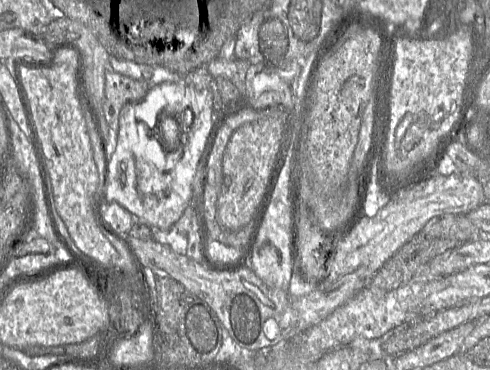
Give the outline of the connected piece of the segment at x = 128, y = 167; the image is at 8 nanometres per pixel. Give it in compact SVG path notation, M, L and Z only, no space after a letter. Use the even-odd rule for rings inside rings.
M177 81L172 83L161 83L150 88L146 96L137 103L128 103L120 111L119 124L117 133L117 143L114 151L110 154L108 162L108 180L106 185L105 200L108 202L114 202L122 206L129 213L131 213L137 221L144 222L150 227L154 227L163 231L170 230L174 224L182 216L185 209L193 204L193 190L192 182L193 178L198 170L200 160L204 158L205 151L207 149L208 140L211 135L214 126L214 111L212 92L210 89L195 90L194 87L186 85L183 81ZM162 115L169 115L175 118L177 122L178 132L174 138L169 141L160 140L159 135L156 134L156 128L159 124L159 119Z

